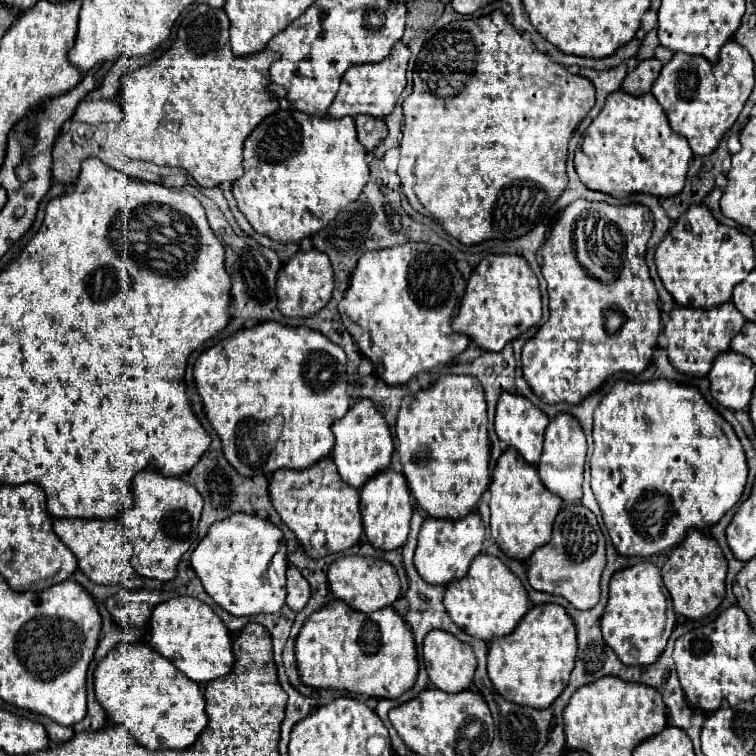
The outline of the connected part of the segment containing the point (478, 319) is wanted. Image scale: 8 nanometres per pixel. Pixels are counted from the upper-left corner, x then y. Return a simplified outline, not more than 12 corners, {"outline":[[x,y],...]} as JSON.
{"outline":[[522,256],[472,272],[452,328],[498,352],[540,318]]}

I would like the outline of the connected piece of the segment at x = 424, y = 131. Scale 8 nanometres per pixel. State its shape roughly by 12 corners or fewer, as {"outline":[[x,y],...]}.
{"outline":[[496,10],[422,46],[398,164],[466,246],[564,192],[590,80]]}

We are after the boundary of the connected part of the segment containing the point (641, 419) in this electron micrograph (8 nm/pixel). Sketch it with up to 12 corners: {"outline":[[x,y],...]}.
{"outline":[[618,380],[592,492],[616,552],[660,554],[742,498],[696,388]]}

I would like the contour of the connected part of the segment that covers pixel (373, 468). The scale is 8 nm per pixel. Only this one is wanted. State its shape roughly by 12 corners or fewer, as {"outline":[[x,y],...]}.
{"outline":[[358,400],[334,422],[332,460],[362,488],[390,468],[386,420]]}

